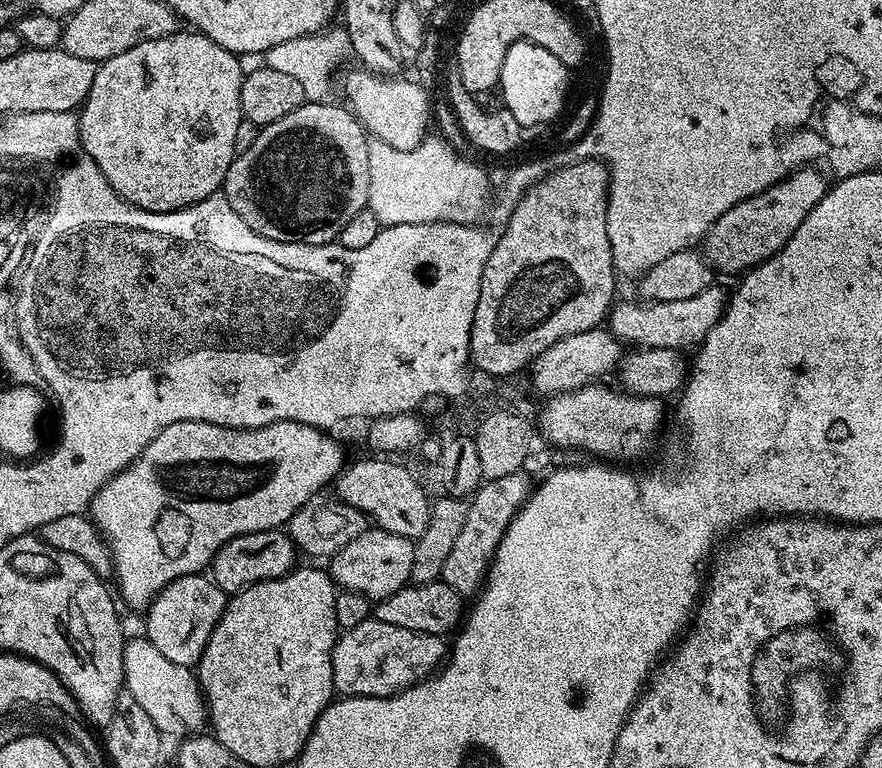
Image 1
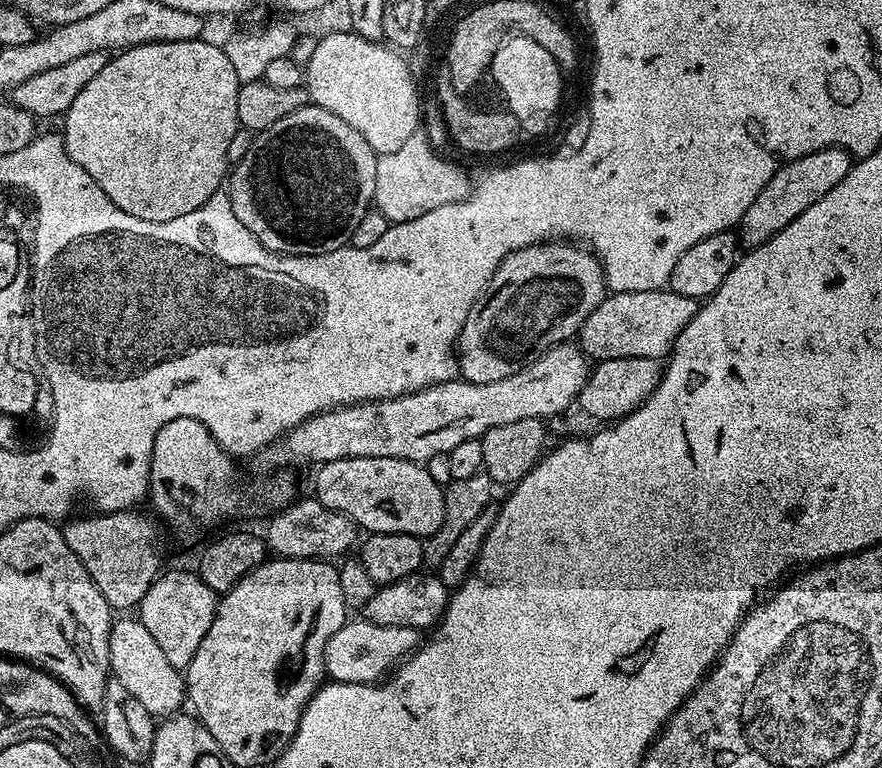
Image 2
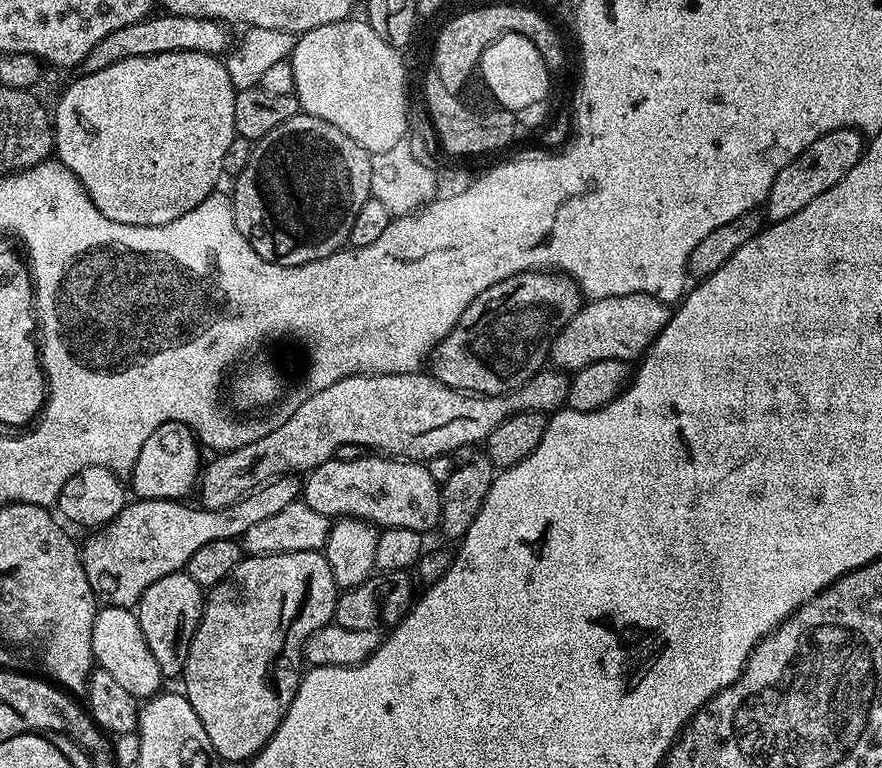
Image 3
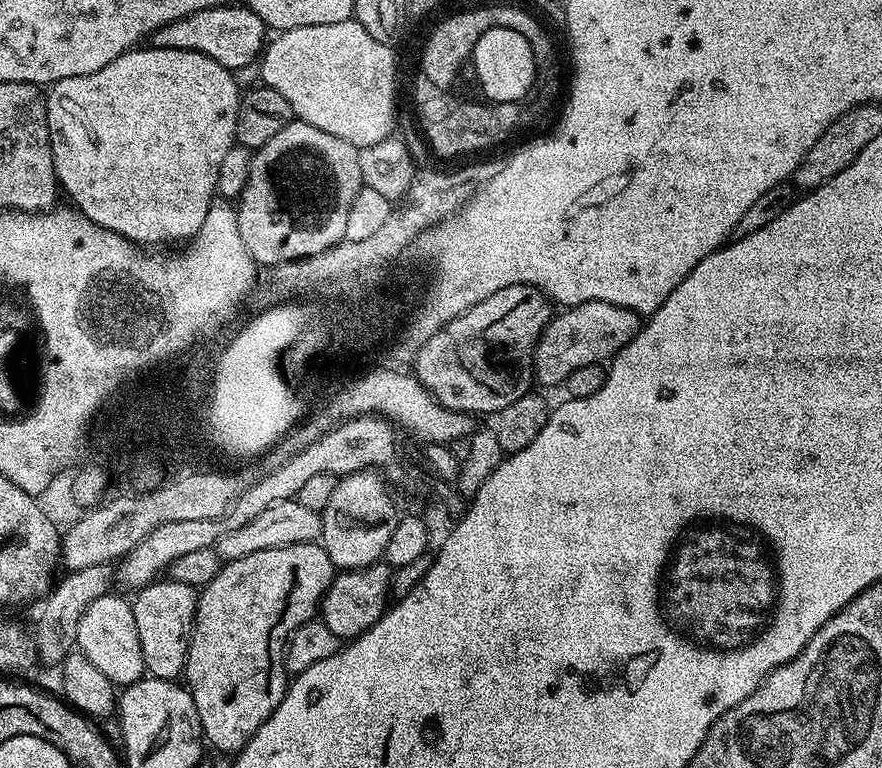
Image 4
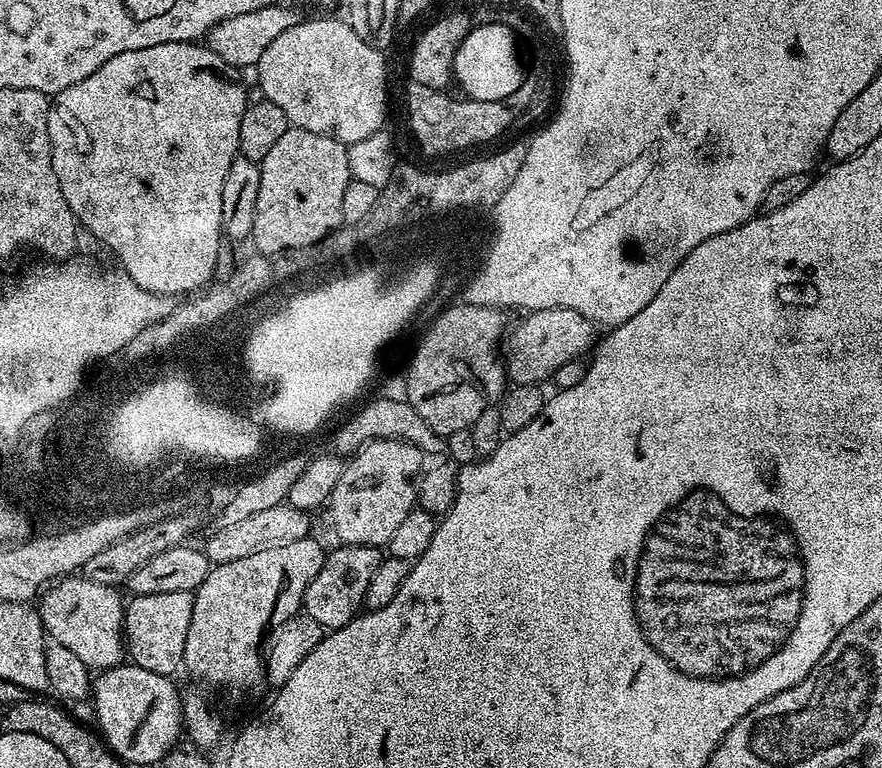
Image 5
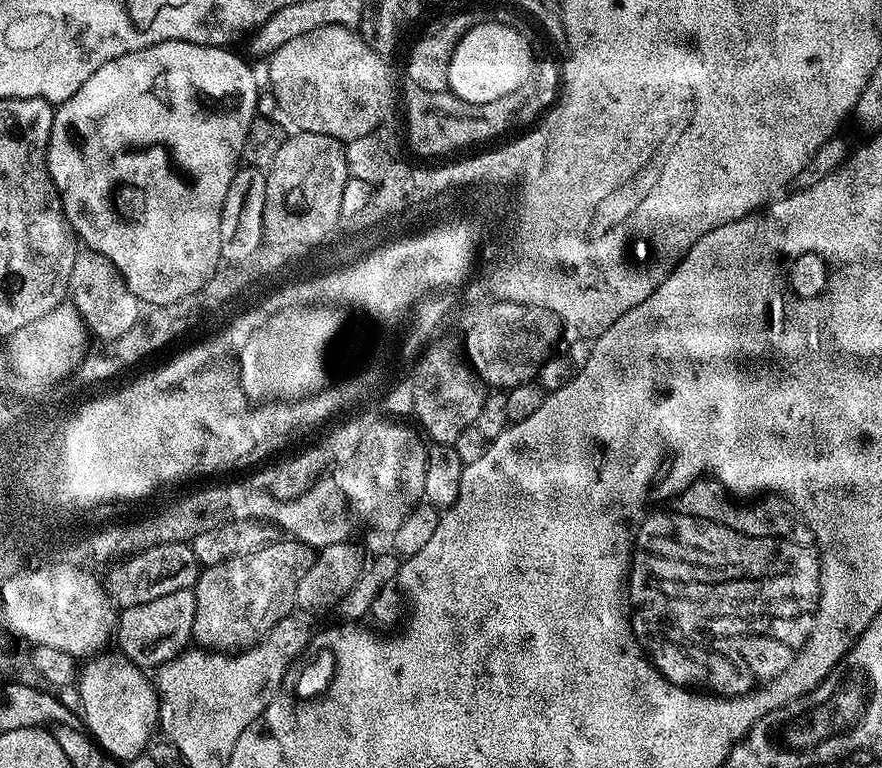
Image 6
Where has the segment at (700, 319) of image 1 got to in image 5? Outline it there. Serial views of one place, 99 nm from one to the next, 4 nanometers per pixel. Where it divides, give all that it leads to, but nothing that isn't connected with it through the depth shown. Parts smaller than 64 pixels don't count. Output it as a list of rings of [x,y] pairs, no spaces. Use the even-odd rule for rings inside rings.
[[[538,308],[525,316],[528,317],[518,321],[513,328],[511,325],[502,348],[502,363],[507,379],[513,385],[543,385],[544,380],[551,381],[555,377],[558,366],[566,366],[566,362],[583,357],[583,352],[587,353],[593,347],[594,325],[585,316],[578,314],[578,310]]]

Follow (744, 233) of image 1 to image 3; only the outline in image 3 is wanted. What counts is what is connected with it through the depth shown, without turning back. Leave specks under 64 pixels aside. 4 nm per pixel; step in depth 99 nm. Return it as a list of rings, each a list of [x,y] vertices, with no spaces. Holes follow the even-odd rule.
[[[839,128],[818,138],[818,142],[814,142],[814,146],[810,146],[801,156],[794,158],[790,166],[782,166],[782,170],[778,170],[778,178],[774,178],[774,186],[766,201],[767,219],[775,222],[790,218],[790,214],[798,214],[802,206],[814,202],[818,194],[826,194],[830,186],[842,182],[842,178],[850,174],[850,170],[859,162],[865,147],[865,137],[855,128]]]

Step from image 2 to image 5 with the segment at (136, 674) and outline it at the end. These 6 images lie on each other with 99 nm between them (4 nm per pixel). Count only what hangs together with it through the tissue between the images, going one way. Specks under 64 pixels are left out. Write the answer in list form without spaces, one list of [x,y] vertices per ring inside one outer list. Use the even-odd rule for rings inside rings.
[[[80,574],[63,577],[39,597],[38,611],[44,631],[57,644],[64,644],[89,670],[114,668],[125,659],[124,610],[125,601],[111,584],[94,582]]]

